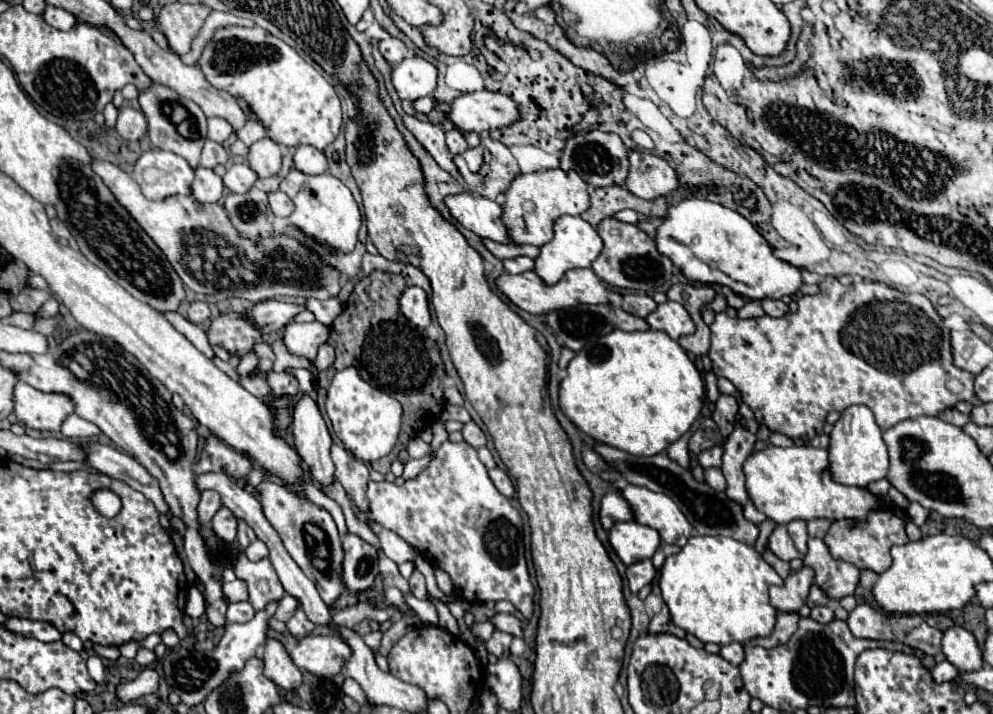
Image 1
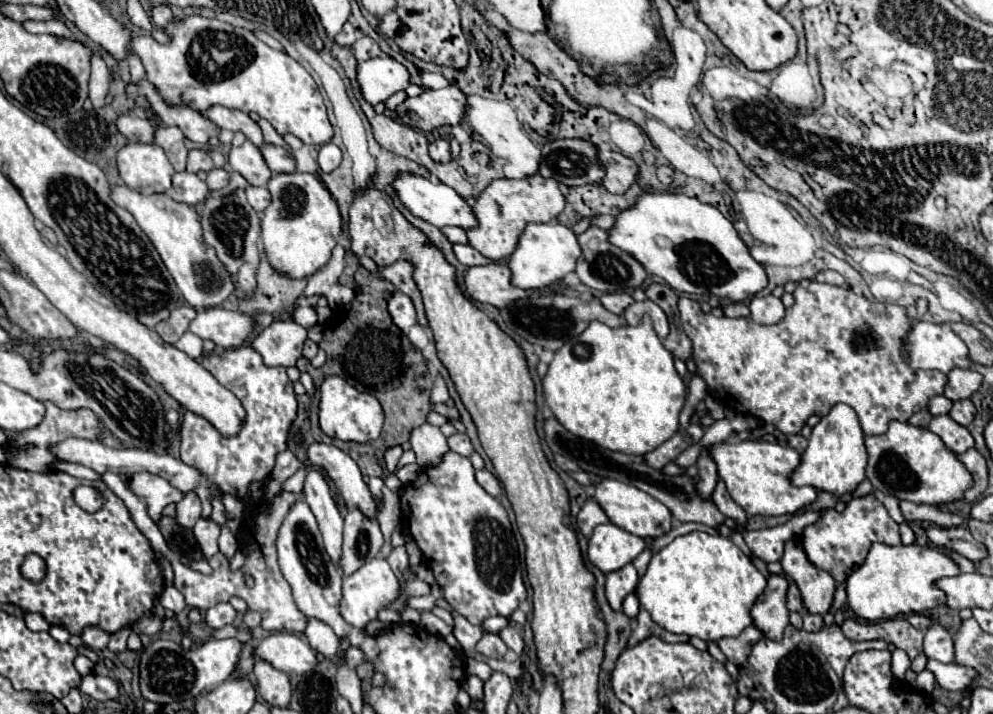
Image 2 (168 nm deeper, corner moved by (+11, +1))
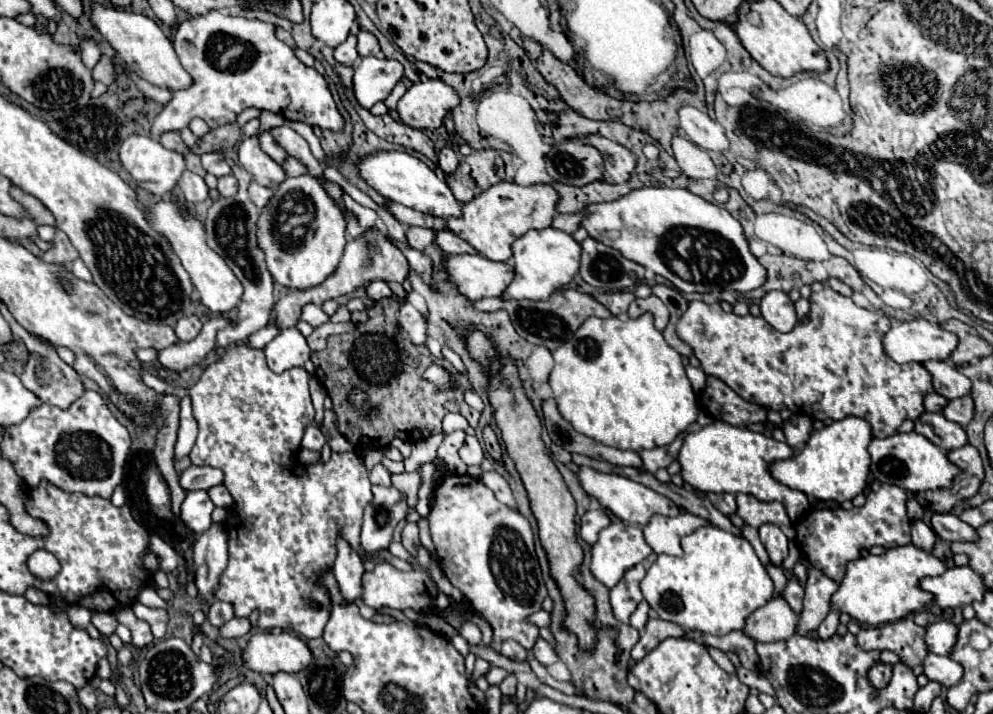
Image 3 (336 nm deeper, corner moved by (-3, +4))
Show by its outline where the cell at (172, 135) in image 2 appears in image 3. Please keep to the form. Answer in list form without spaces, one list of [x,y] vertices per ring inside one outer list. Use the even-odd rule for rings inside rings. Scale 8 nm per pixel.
[[[189,150],[189,152],[185,154],[185,162],[187,162],[187,170],[191,170],[191,172],[195,172],[195,174],[199,174],[199,176],[205,176],[205,170],[203,170],[201,160],[199,160],[197,154],[193,154],[193,152]]]

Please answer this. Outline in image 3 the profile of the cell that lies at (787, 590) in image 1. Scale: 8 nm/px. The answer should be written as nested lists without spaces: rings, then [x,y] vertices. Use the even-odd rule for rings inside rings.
[[[783,596],[767,602],[751,616],[747,616],[747,624],[743,626],[743,634],[751,636],[755,642],[777,642],[787,640],[795,634],[797,614],[789,608]]]

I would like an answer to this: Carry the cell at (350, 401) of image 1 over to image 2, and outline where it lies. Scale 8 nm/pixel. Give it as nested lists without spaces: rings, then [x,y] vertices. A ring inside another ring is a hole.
[[[327,377],[321,385],[321,401],[319,401],[319,425],[321,431],[327,437],[339,439],[339,441],[351,441],[351,443],[371,443],[381,435],[385,421],[385,413],[377,397],[369,393],[361,393],[355,387],[351,387],[343,377]]]

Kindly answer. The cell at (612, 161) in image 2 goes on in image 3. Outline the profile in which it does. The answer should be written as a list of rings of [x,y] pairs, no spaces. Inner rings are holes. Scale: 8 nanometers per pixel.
[[[583,136],[579,140],[583,144],[595,146],[601,152],[601,156],[605,160],[605,182],[623,184],[629,180],[629,176],[635,168],[635,156],[627,148],[607,140],[603,136]]]

